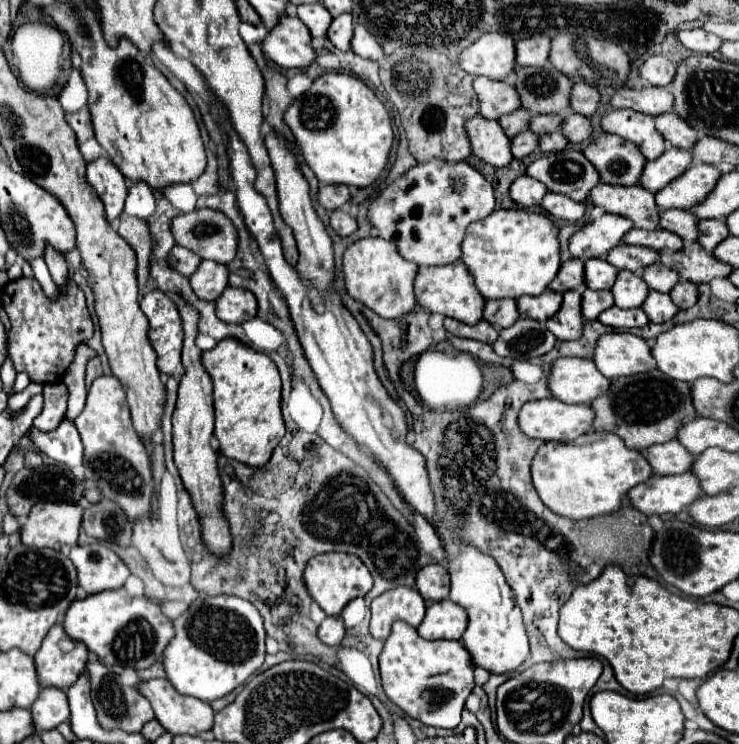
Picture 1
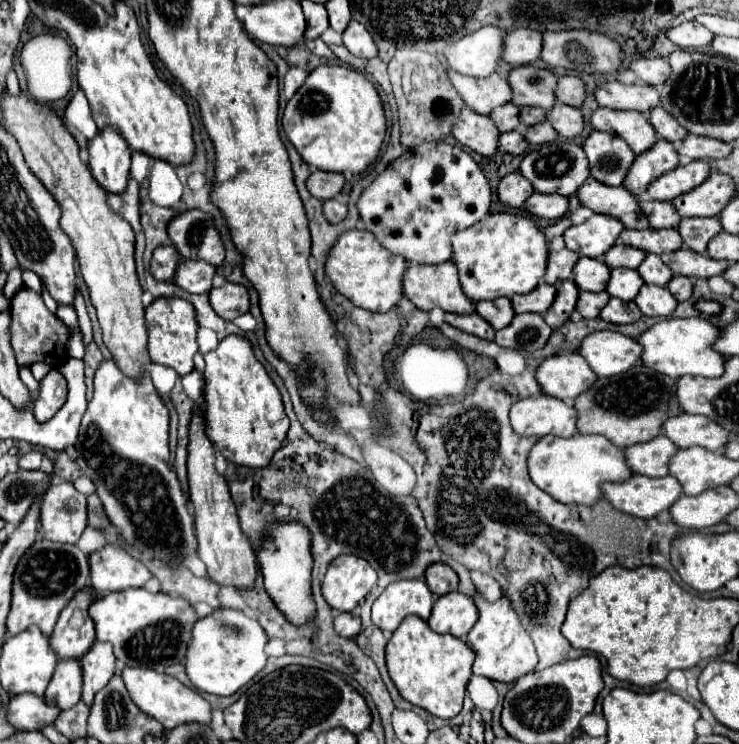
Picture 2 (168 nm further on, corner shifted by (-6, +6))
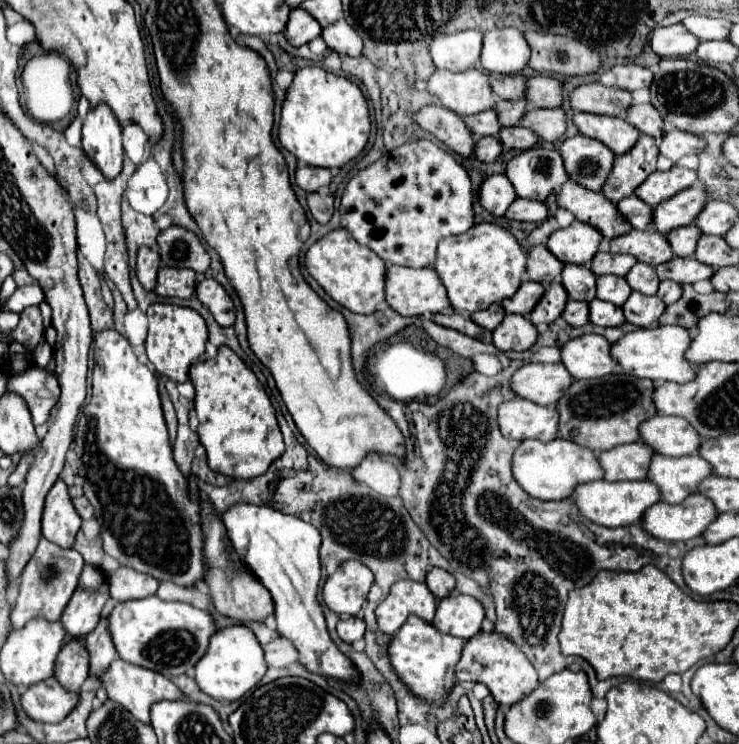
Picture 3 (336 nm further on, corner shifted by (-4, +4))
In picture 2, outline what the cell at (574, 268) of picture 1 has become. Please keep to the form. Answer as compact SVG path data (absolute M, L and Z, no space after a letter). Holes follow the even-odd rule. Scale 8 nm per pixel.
M568 248L564 250L550 250L548 252L548 272L544 280L548 284L558 284L560 280L568 280L572 276L572 268L580 256Z

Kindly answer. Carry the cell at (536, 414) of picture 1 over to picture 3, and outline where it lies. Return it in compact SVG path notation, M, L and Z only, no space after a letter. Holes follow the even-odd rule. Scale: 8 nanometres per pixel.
M524 398L508 400L498 410L498 424L506 438L526 440L538 438L550 442L558 434L558 410L554 406L538 406Z

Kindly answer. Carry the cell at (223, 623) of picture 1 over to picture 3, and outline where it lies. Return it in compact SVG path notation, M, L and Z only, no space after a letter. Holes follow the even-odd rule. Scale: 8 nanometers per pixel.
M232 624L226 628L218 628L210 636L208 650L196 664L196 682L208 696L216 700L238 700L244 692L260 682L266 668L268 666L264 662L262 646L256 640L254 632L244 624Z

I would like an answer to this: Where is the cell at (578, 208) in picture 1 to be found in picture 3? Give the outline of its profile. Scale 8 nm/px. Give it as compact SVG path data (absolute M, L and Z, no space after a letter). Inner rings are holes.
M516 198L504 216L508 220L520 220L520 222L544 222L548 218L548 206L538 200Z

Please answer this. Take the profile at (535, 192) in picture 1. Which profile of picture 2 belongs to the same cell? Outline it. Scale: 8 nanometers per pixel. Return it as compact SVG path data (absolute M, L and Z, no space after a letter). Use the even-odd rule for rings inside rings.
M512 172L504 176L498 184L498 200L512 208L520 208L532 192L534 192L532 184L528 184L528 180L524 180L520 172Z

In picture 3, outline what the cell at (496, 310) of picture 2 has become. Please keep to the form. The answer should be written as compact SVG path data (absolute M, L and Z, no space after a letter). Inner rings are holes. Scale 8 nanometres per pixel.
M494 304L494 306L486 308L486 310L474 312L470 318L472 318L478 326L482 326L482 328L486 328L486 330L494 330L494 328L504 320L504 316L506 316L504 308L502 308L500 304Z

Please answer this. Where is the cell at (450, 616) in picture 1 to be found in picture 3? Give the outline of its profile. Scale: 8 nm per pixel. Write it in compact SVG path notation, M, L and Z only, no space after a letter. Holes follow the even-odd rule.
M452 592L438 602L432 626L444 634L468 640L480 630L482 620L484 608L476 598Z

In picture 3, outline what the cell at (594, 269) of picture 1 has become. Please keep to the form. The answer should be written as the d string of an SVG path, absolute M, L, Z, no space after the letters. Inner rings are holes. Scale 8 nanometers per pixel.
M566 264L562 270L562 284L572 300L590 302L596 298L596 274L590 268Z

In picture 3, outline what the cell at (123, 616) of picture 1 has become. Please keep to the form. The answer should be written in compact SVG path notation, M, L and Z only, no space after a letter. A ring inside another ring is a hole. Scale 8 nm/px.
M156 594L140 600L118 602L108 616L108 632L122 660L150 668L164 676L178 676L190 672L206 652L210 634L216 630L212 616L206 610L194 608L186 602L166 602Z

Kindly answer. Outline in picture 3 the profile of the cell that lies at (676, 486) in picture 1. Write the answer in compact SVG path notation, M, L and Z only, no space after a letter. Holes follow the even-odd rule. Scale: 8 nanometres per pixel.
M596 480L596 482L586 482L574 490L572 498L578 502L578 508L586 518L592 522L598 522L602 526L630 526L638 524L644 512L654 506L658 500L662 500L660 488L654 482L648 480L634 480L634 482L608 482L608 480Z

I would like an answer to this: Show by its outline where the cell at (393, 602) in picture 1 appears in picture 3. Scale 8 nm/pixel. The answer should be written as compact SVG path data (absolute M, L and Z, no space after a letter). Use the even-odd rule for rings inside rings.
M398 580L390 594L376 608L376 620L384 634L394 636L410 614L432 622L436 612L436 598L424 582Z

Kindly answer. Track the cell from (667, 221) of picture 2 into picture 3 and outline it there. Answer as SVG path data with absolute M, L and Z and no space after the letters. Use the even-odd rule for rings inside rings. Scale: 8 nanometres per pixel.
M638 196L632 198L624 198L622 202L616 204L620 214L636 228L636 230L648 230L652 226L654 220L654 210L642 202Z

